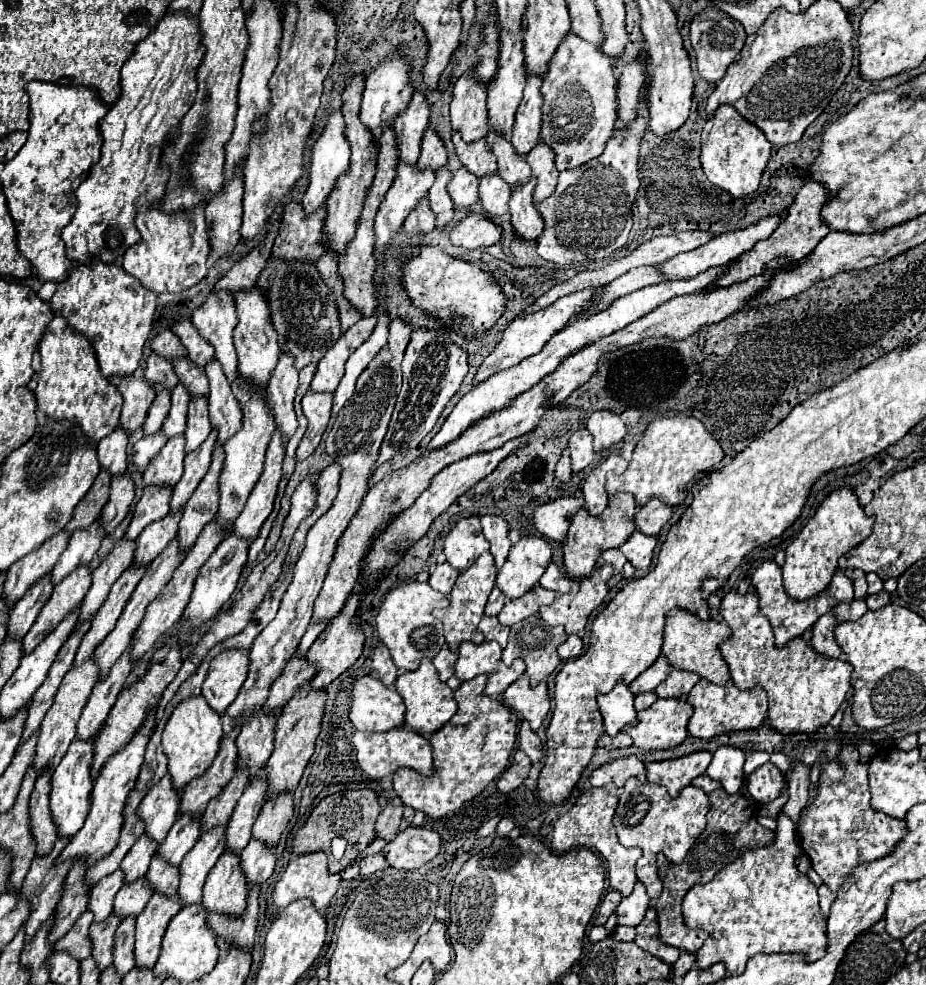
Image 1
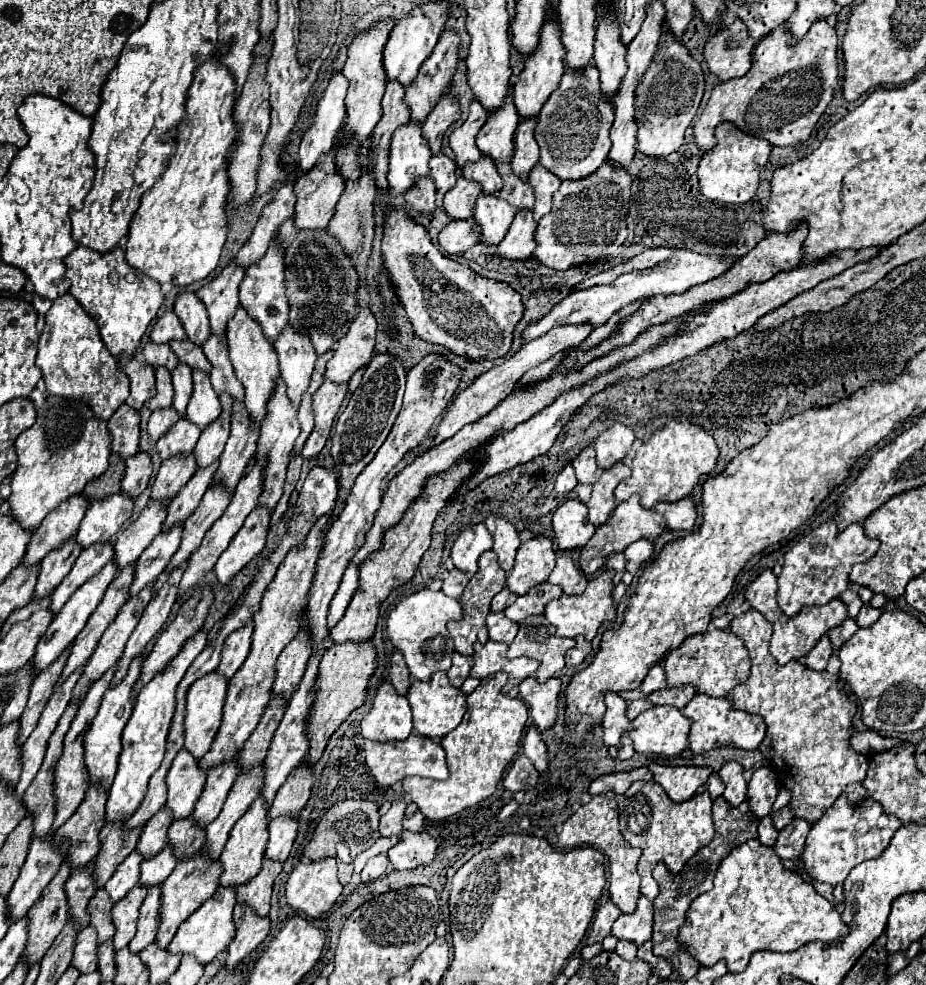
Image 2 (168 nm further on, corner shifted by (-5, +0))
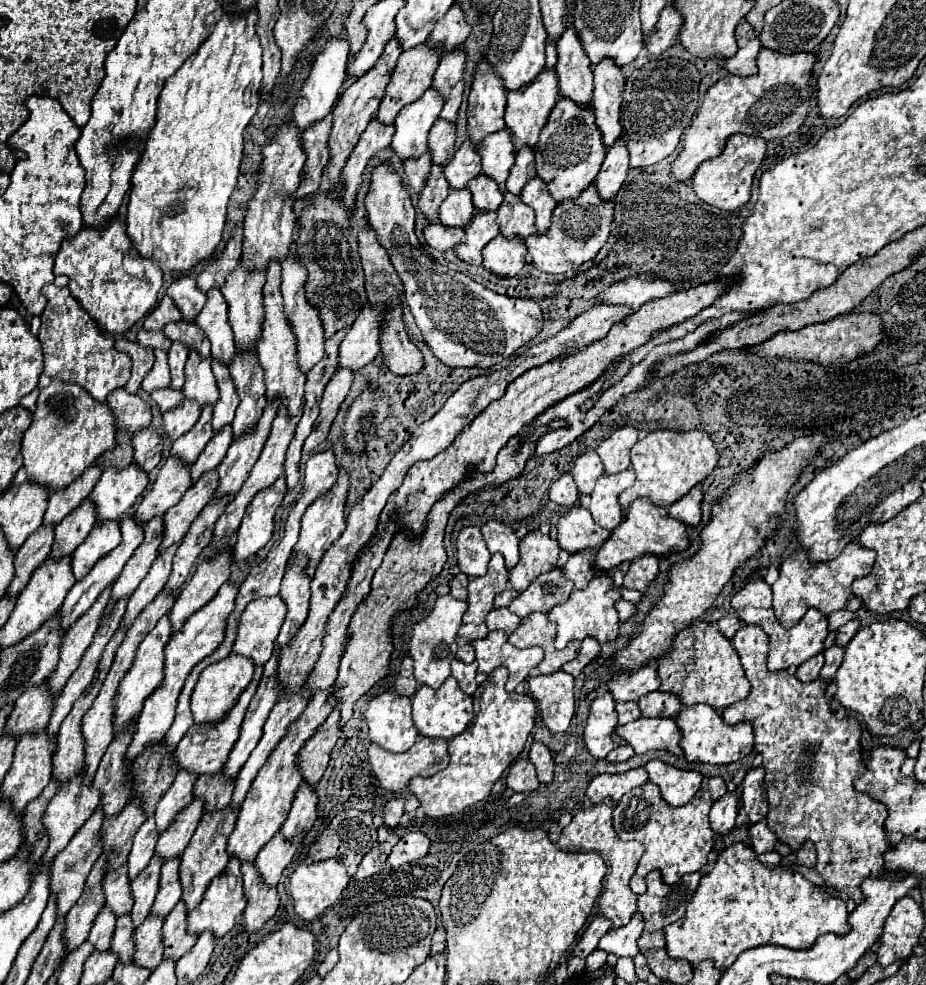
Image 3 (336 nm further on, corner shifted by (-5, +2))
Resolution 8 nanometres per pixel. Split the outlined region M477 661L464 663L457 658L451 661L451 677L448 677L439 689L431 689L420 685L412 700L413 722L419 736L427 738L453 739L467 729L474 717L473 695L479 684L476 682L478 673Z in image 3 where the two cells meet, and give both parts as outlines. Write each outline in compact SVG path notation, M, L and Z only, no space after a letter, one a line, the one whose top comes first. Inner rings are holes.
M457 658L451 661L451 676L455 677L459 689L462 689L466 695L473 696L479 684L476 682L476 674L478 673L477 661L473 663L464 663Z
M454 676L448 677L439 689L420 685L411 700L413 722L421 737L453 739L467 729L474 717L473 696L466 695L462 689L459 689Z

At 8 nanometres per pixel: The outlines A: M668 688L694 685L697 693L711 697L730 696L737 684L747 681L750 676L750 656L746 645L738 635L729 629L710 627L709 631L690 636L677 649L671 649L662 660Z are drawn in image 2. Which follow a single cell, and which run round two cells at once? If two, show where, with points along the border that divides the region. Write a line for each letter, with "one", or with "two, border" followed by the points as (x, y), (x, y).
A: one

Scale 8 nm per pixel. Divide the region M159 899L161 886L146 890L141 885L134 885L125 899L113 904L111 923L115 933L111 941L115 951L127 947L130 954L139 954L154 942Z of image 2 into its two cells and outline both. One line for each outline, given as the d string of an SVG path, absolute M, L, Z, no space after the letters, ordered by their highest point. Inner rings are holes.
M134 885L125 899L113 904L111 909L111 923L114 924L115 933L112 936L114 950L121 950L130 944L134 938L135 928L139 917L139 907L142 906L147 890L141 885Z
M161 886L147 890L142 906L139 907L134 938L127 945L130 954L139 954L145 947L154 942L156 928L158 927L159 899L161 899Z

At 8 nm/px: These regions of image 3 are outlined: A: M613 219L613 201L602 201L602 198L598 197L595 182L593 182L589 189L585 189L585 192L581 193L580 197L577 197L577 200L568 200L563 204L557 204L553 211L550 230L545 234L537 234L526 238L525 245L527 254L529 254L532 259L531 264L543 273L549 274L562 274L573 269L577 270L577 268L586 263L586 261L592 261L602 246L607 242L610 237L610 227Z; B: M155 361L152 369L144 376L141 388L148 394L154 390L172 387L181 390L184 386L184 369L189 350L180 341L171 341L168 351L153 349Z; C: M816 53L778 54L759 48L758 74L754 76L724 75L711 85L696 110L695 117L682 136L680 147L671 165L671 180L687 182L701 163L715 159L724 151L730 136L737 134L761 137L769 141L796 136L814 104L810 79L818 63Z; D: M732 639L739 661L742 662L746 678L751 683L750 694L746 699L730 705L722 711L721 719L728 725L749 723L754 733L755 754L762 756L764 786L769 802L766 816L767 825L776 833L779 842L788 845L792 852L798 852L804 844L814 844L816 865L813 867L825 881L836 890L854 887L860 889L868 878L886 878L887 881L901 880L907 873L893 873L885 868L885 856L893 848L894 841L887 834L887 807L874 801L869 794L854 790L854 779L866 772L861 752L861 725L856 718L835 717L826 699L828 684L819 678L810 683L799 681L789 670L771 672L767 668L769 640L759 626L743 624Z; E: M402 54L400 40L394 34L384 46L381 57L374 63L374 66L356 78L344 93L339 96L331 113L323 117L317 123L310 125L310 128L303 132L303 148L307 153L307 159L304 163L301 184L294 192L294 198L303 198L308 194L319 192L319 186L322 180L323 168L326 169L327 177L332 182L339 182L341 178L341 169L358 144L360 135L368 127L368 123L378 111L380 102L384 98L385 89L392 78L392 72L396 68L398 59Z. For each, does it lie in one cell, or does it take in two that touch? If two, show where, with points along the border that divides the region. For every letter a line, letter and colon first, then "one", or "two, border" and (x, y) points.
A: one
B: two, border (167, 351), (169, 368), (170, 385)
C: one
D: one
E: two, border (332, 111), (332, 125), (327, 143), (329, 157), (324, 167)

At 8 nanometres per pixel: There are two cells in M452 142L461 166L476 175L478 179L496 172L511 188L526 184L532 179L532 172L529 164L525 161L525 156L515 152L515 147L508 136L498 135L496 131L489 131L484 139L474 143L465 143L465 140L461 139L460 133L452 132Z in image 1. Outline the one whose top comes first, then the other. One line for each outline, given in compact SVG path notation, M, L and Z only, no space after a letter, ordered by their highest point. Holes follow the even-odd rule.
M489 131L484 138L496 158L496 173L504 183L512 188L526 184L532 179L532 172L525 161L525 156L515 152L515 147L508 136L498 135L496 131Z
M452 132L452 142L457 158L466 171L476 175L478 179L496 172L496 158L494 158L489 144L485 142L485 138L474 143L465 143L465 140L461 139L460 133Z

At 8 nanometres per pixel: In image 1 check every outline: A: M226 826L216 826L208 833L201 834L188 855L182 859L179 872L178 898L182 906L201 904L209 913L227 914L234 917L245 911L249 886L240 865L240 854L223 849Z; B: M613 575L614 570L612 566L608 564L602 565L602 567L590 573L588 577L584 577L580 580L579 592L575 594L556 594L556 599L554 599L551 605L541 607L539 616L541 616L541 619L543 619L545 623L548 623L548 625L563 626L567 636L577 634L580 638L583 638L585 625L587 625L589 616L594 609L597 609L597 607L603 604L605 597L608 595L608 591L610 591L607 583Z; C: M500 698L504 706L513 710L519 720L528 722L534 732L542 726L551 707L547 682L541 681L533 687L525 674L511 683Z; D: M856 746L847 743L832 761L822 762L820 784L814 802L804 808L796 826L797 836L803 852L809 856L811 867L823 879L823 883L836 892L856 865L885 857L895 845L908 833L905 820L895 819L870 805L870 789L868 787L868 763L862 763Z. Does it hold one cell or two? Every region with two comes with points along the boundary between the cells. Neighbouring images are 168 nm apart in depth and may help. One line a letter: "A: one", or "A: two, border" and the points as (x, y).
A: two, border (223, 849), (206, 875), (201, 891), (202, 901)
B: one
C: one
D: one

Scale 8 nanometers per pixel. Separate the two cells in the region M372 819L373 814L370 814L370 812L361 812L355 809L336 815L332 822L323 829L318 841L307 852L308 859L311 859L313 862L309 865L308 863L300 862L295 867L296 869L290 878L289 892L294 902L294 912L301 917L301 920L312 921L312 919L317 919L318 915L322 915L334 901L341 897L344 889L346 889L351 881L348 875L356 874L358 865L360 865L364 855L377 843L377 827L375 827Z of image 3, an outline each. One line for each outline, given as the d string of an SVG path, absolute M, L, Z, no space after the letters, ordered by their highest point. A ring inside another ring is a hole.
M355 809L336 815L332 822L320 834L320 837L307 852L308 859L313 862L329 859L338 860L346 867L348 875L355 875L362 858L377 843L377 827L373 823L373 814Z
M335 859L312 862L309 865L300 862L295 868L290 878L289 892L294 902L294 912L301 917L301 920L304 919L303 921L312 921L312 919L317 919L318 915L322 915L334 901L341 897L351 881L346 867Z

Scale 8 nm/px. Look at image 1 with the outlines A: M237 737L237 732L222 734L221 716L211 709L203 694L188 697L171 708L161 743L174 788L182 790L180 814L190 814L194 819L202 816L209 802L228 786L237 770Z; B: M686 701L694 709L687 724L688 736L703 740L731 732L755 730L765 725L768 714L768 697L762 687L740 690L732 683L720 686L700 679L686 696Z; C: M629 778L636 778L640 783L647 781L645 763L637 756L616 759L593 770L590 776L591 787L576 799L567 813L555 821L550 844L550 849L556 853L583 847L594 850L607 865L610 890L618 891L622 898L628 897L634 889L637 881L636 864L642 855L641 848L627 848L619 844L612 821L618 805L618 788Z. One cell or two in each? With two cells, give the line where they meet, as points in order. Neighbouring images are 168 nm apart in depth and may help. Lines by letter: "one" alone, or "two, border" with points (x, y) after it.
A: two, border (223, 735), (220, 738), (217, 752), (207, 768), (181, 789)
B: one
C: two, border (591, 786), (600, 786), (612, 782), (618, 787)

